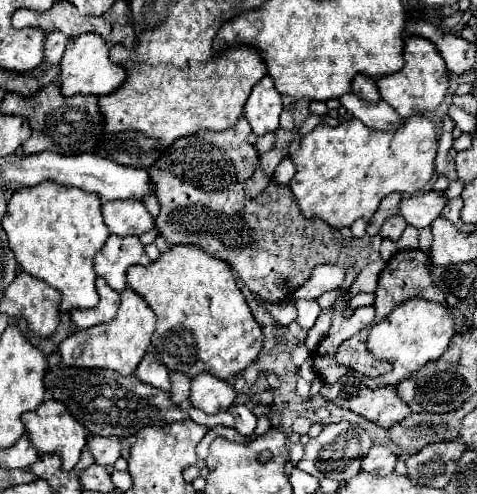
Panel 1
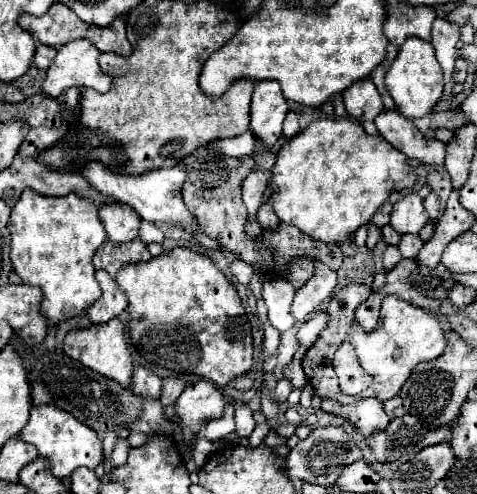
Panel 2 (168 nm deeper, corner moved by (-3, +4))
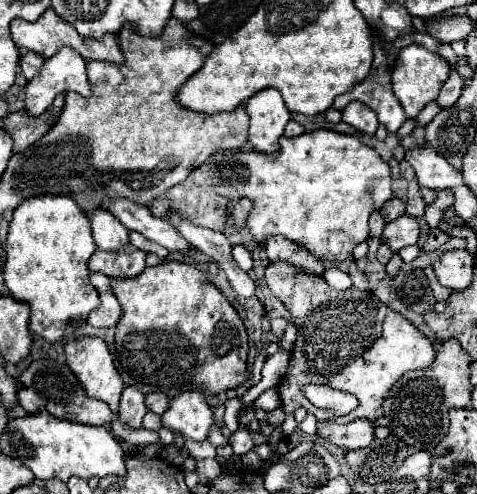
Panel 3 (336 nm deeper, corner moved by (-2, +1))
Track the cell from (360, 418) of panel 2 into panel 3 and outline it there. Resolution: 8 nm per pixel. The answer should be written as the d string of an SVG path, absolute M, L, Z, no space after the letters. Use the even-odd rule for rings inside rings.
M321 420L317 422L317 434L333 442L335 446L341 446L345 450L357 450L375 440L375 426L371 420L353 420L349 424Z

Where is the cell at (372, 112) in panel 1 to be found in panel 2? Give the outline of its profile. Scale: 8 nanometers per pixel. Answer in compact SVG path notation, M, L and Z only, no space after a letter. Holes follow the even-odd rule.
M384 111L374 119L374 123L380 135L410 159L416 159L422 165L430 165L434 169L444 165L446 145L436 139L426 139L416 129L416 125L398 111Z

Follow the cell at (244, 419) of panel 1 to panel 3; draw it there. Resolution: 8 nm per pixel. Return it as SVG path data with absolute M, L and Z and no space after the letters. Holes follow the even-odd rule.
M239 428L237 432L233 432L233 434L229 436L229 444L231 444L231 448L233 448L233 452L235 452L237 456L249 452L249 450L253 448L251 432L249 432L247 428Z

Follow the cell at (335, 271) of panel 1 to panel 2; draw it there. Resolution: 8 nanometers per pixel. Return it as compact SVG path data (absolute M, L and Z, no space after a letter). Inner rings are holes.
M316 261L316 277L312 277L312 281L308 281L308 285L298 289L294 295L290 307L292 317L296 321L304 321L308 315L318 311L330 299L334 287L336 287L336 273Z

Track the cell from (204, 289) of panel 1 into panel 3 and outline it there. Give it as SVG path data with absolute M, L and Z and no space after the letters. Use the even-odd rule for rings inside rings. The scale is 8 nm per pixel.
M163 260L157 266L145 268L141 272L141 276L135 278L127 278L127 280L111 280L111 290L117 296L119 304L123 306L123 316L117 322L117 330L115 330L115 356L119 360L119 364L123 366L123 370L127 374L131 374L131 378L135 378L139 384L149 384L149 386L157 386L157 388L183 388L183 386L201 386L205 390L209 390L211 394L219 394L223 390L229 388L237 388L247 380L247 352L249 352L249 342L247 342L247 332L245 326L237 314L237 310L227 302L227 298L223 296L223 292L205 278L203 270L199 270L193 264L185 264L179 260Z

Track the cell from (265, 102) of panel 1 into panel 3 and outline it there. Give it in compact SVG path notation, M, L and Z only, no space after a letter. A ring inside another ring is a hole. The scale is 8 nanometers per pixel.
M265 88L247 100L245 110L251 118L249 144L263 154L273 154L279 150L279 136L291 118L281 92L275 88Z

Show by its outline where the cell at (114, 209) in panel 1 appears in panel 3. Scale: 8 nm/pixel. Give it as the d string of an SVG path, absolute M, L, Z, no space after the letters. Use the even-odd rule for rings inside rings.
M97 210L91 216L91 228L99 250L117 250L129 244L129 230L107 210Z

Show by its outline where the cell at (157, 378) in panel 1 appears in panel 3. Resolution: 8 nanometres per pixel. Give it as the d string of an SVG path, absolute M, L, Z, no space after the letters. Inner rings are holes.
M127 386L123 396L121 396L121 404L119 404L119 418L123 424L129 424L133 428L141 426L141 418L147 414L147 406L145 406L145 394L135 388L135 386Z

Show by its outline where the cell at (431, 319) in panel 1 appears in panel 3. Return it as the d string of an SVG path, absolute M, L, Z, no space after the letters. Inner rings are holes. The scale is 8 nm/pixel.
M271 262L265 270L265 282L271 288L271 292L287 306L287 310L293 316L293 322L297 326L297 340L291 352L291 364L285 374L285 378L279 382L279 392L283 400L283 410L291 414L295 408L303 406L307 412L315 414L317 420L335 420L339 424L347 424L353 418L367 418L367 420L377 420L383 416L383 400L387 392L395 386L395 382L409 370L419 370L427 368L435 360L435 346L433 340L429 340L419 328L415 328L407 318L403 318L399 312L393 308L385 306L373 294L367 294L365 290L349 288L343 292L337 292L327 284L323 276L303 272L299 266L291 262ZM305 384L329 384L337 390L355 394L359 400L359 406L345 416L337 416L331 410L321 410L315 408L309 400L305 400L303 386Z

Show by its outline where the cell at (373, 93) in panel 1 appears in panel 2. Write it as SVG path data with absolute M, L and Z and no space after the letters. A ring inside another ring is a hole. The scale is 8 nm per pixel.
M370 79L354 83L350 89L346 89L342 93L342 97L344 97L348 115L358 117L358 119L374 121L374 117L380 113L380 109L384 109L380 93L376 91L376 87Z

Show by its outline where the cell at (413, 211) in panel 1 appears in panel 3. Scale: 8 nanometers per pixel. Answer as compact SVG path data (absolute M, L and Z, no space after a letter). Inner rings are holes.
M403 214L397 220L385 224L385 230L383 230L381 240L385 244L389 244L393 252L399 252L403 246L417 244L419 232L421 230L419 230L417 218L415 216L409 216L409 214Z

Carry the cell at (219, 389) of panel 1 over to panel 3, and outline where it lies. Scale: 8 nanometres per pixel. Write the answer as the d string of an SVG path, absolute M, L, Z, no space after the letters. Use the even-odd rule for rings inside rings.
M187 390L171 398L161 422L169 430L181 432L185 438L201 442L213 426L213 410L201 390Z

